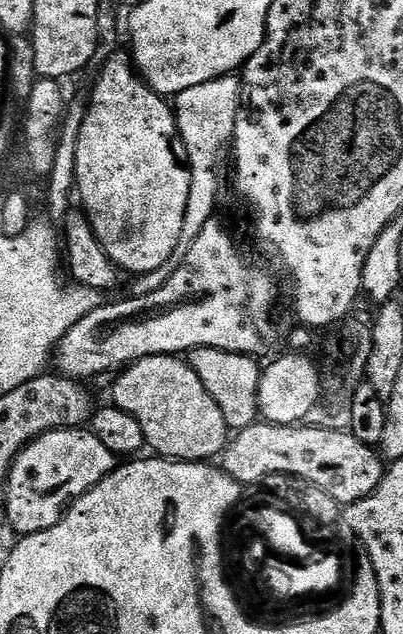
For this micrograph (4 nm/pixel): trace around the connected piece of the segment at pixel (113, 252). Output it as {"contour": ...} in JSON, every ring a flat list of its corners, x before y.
{"contour":[[128,53,110,56,99,67,99,73,79,131,75,190,81,193,81,206,106,256,121,272,138,276,159,268,179,243,191,189,188,156,177,130,174,107,142,80]]}

